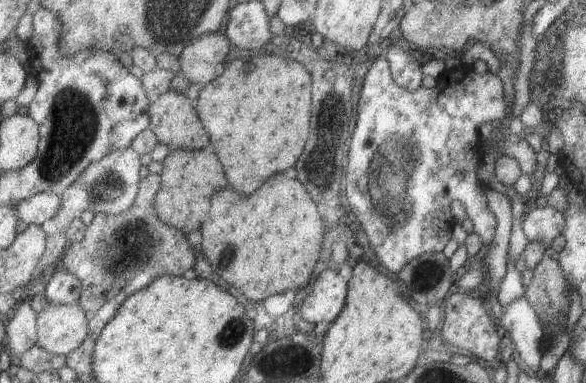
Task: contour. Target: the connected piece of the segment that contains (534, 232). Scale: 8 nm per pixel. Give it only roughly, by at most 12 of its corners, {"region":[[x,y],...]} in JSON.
{"region":[[532,204],[521,221],[528,241],[548,245],[561,233],[563,213]]}

